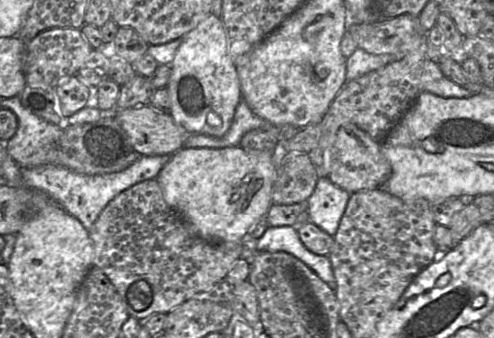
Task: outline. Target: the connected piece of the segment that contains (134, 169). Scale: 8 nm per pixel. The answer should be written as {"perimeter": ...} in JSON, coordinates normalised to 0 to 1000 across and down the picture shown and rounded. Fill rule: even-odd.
{"perimeter":[[[346,459],[285,462],[243,509],[174,518],[109,485],[40,497],[49,550],[93,571],[180,683],[217,604],[245,568],[294,533],[316,530]]]}

